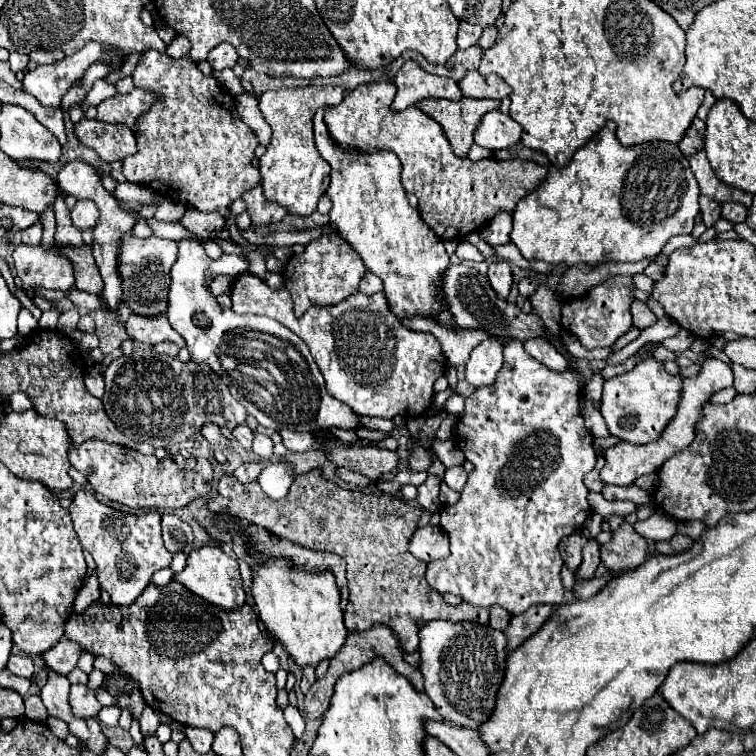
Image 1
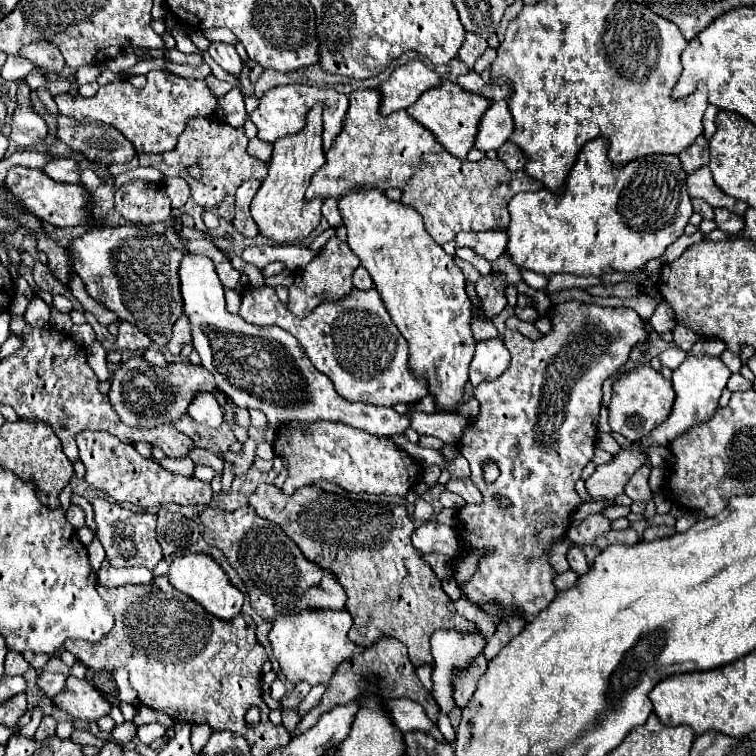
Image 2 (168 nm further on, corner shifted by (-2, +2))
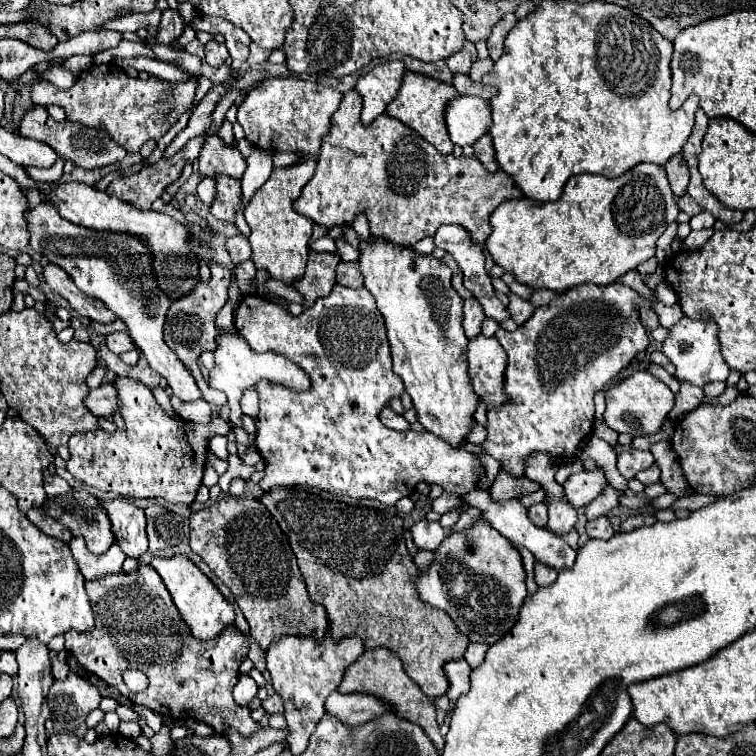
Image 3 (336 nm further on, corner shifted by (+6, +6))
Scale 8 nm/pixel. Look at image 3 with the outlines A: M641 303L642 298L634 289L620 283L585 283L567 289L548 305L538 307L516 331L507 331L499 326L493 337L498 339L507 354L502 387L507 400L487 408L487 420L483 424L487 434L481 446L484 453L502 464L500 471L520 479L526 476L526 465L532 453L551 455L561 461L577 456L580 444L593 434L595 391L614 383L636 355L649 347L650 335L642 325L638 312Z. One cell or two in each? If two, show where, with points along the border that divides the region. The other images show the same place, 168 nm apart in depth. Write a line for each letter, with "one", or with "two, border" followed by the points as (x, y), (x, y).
A: one

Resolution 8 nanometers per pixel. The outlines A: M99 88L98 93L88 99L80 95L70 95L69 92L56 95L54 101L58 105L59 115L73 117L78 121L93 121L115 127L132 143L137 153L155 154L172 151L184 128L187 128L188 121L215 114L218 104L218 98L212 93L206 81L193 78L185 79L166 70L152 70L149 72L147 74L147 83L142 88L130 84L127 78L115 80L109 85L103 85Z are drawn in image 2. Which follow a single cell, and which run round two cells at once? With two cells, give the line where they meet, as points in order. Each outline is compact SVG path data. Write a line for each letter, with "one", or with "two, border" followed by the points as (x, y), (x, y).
A: one

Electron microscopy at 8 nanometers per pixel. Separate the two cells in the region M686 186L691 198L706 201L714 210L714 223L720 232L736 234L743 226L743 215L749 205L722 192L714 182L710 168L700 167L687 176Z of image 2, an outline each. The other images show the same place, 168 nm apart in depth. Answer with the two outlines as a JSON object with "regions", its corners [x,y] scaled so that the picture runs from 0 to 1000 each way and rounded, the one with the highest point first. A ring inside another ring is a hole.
{"regions":[[[[935,220],[926,221],[909,233],[907,246],[914,262],[926,262],[934,266],[943,278],[955,275],[964,282],[983,286],[991,275],[991,271],[984,267],[955,254],[944,241],[939,222]]],[[[955,275],[944,276],[944,295],[952,307],[962,310],[974,310],[983,299],[983,286],[964,282]]]]}

